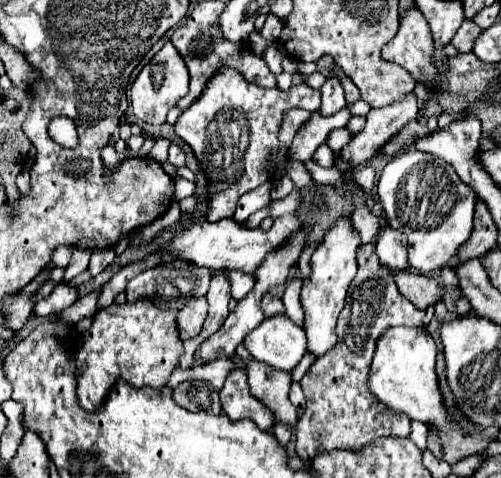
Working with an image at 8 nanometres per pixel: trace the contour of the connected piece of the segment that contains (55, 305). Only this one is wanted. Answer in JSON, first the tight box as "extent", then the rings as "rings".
{"extent":[34,283,78,317],"rings":[[[60,283],[56,285],[56,289],[42,301],[38,301],[34,305],[34,315],[36,317],[48,317],[48,315],[58,315],[62,313],[66,307],[74,305],[78,299],[78,291],[68,285],[68,283]]]}

